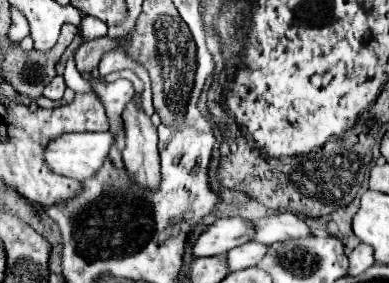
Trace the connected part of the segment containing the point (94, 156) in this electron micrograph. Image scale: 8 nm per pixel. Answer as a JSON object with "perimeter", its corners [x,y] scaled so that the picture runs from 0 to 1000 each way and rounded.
{"perimeter":[[[283,466],[165,473],[118,516],[113,565],[134,608],[211,643],[247,615],[288,502]]]}

